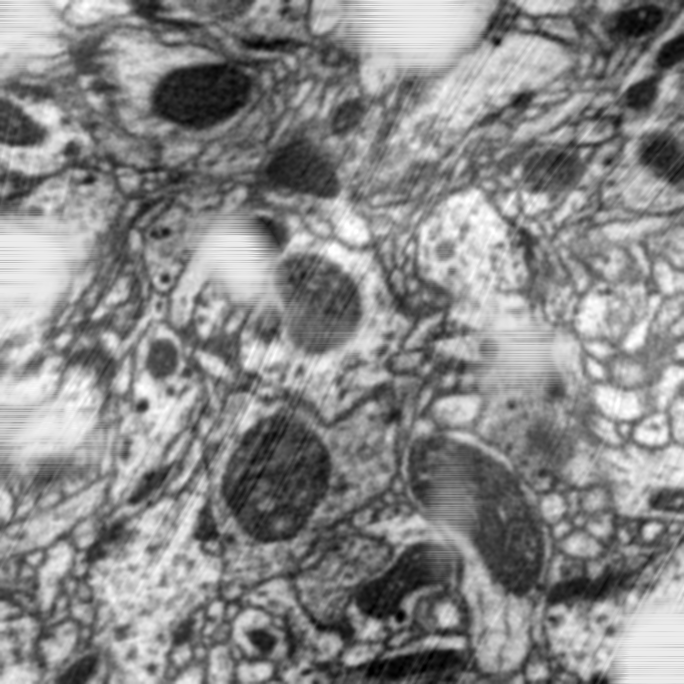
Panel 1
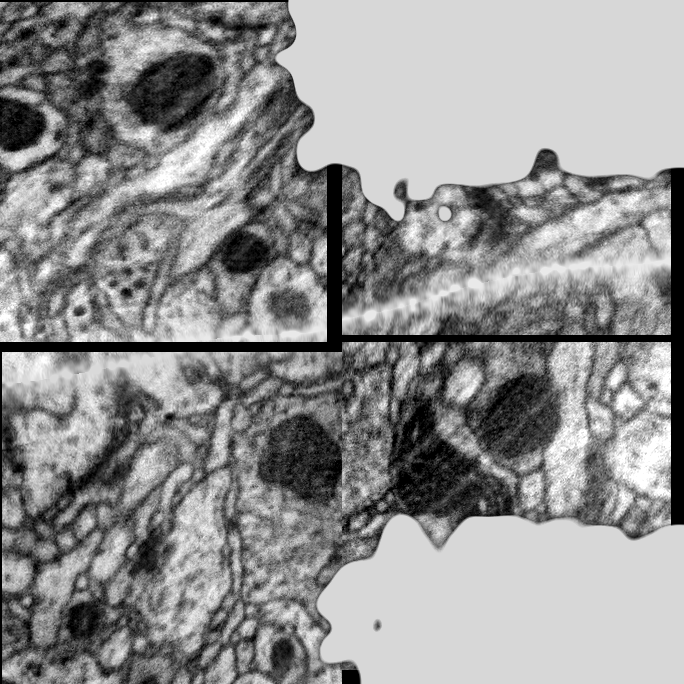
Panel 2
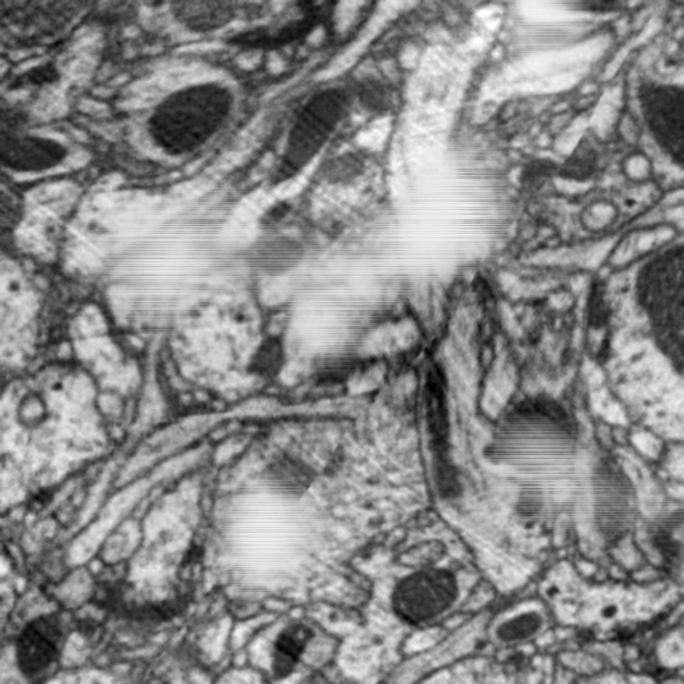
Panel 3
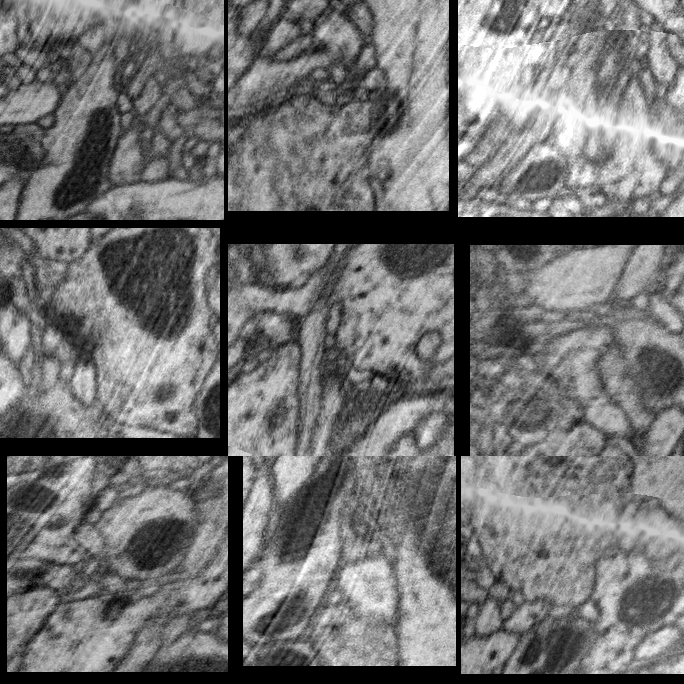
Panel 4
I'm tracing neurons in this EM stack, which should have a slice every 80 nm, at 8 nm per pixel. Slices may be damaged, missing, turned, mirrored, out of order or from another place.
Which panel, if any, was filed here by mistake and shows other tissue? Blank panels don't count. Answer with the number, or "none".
none

